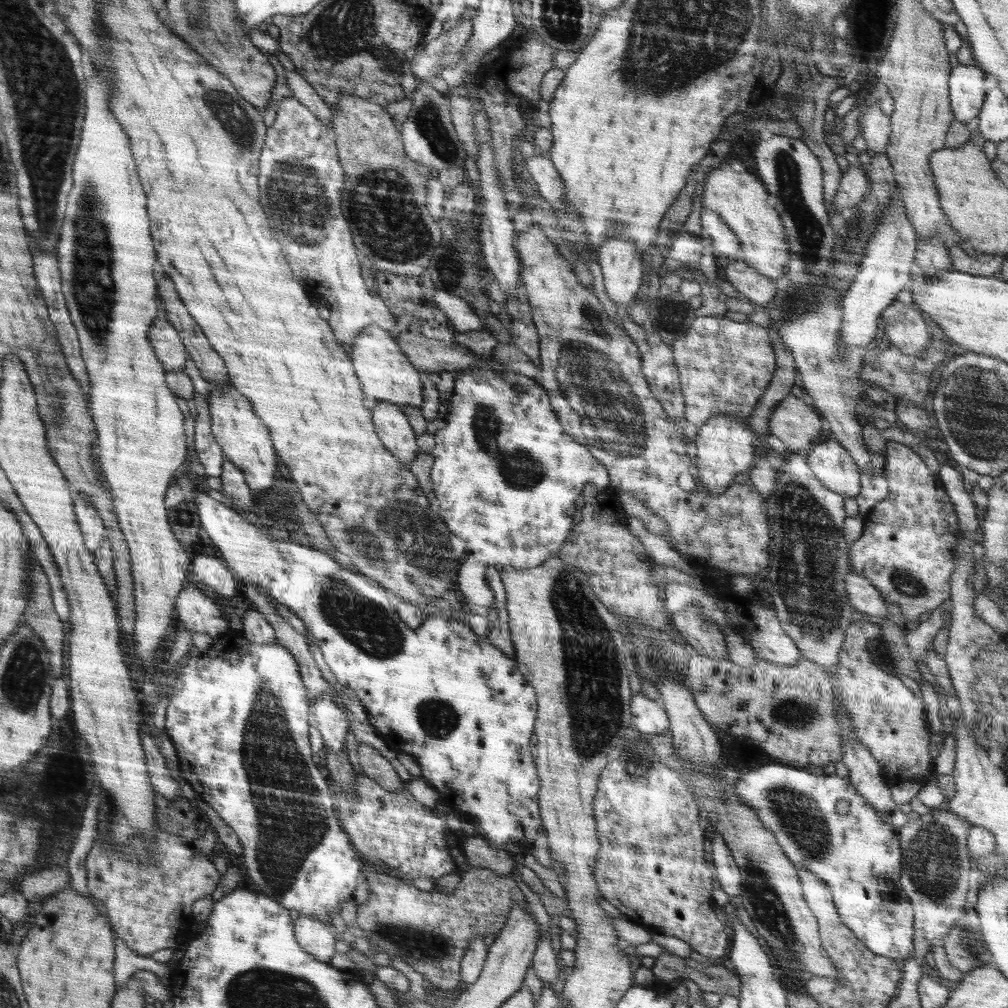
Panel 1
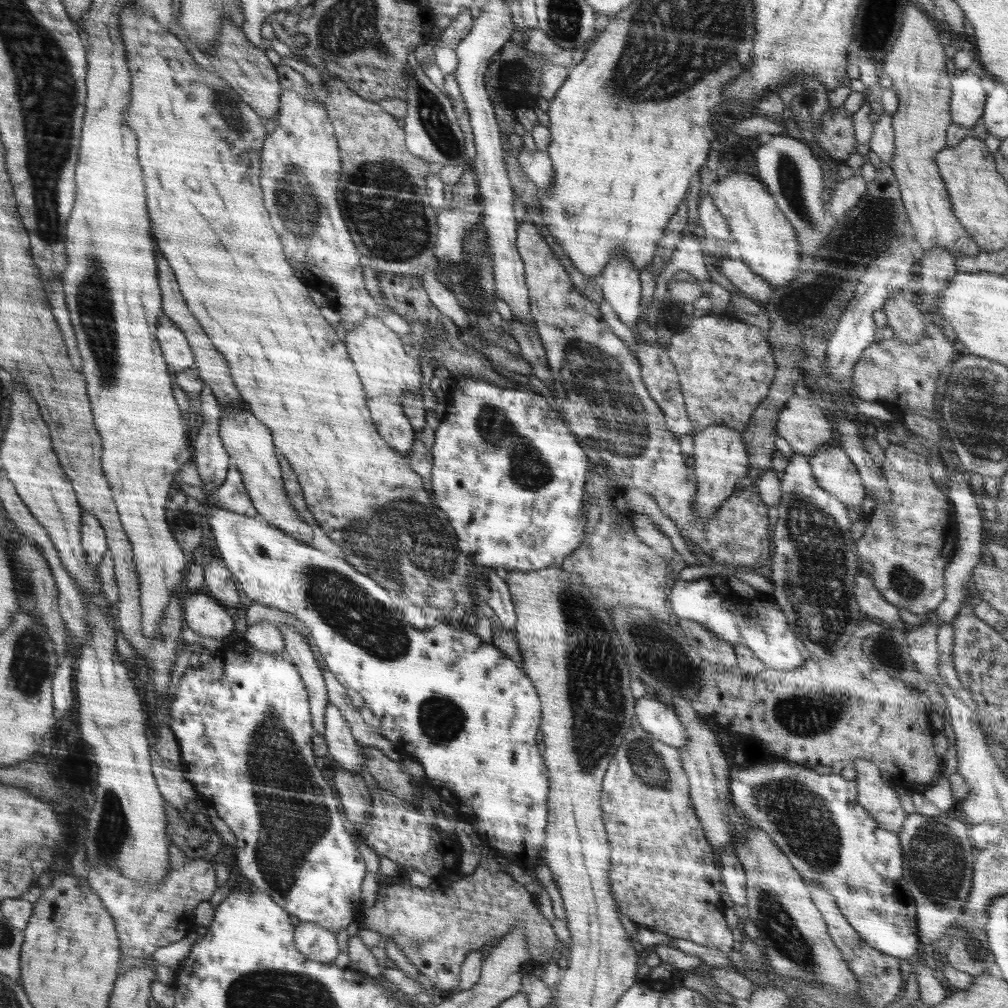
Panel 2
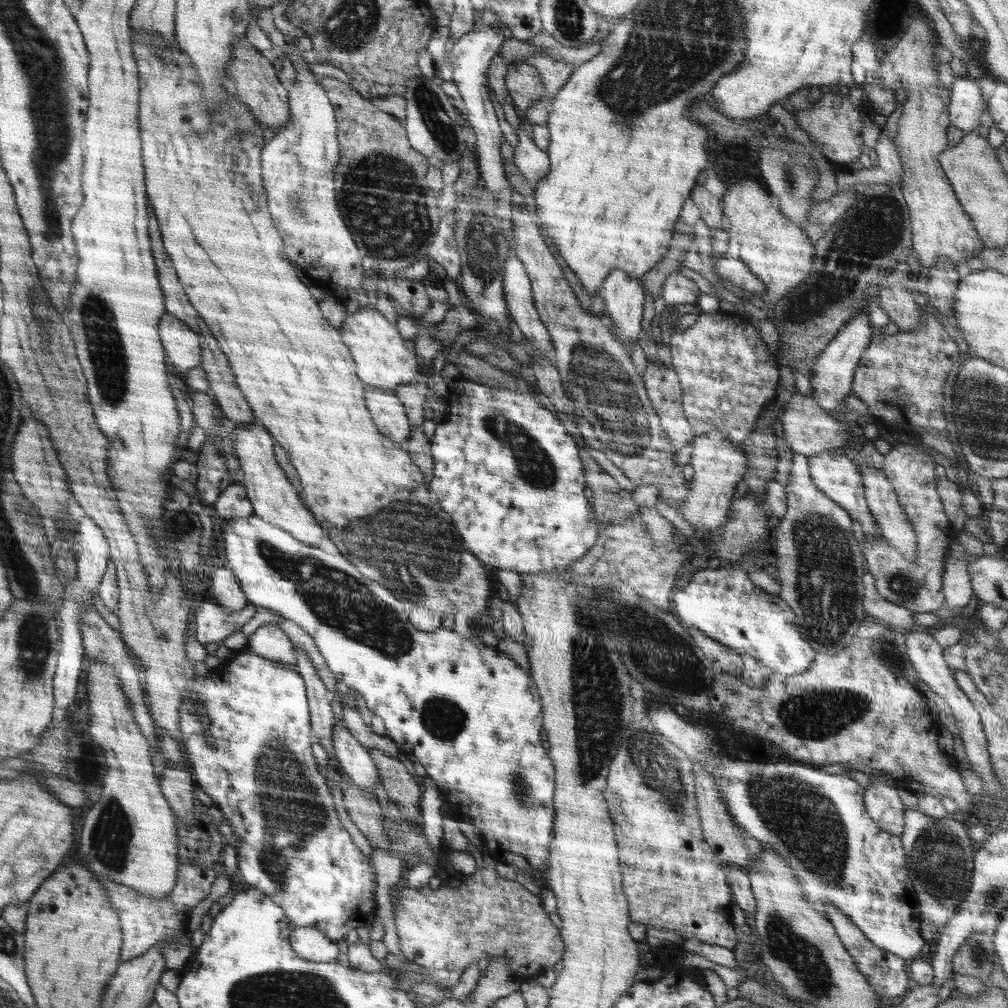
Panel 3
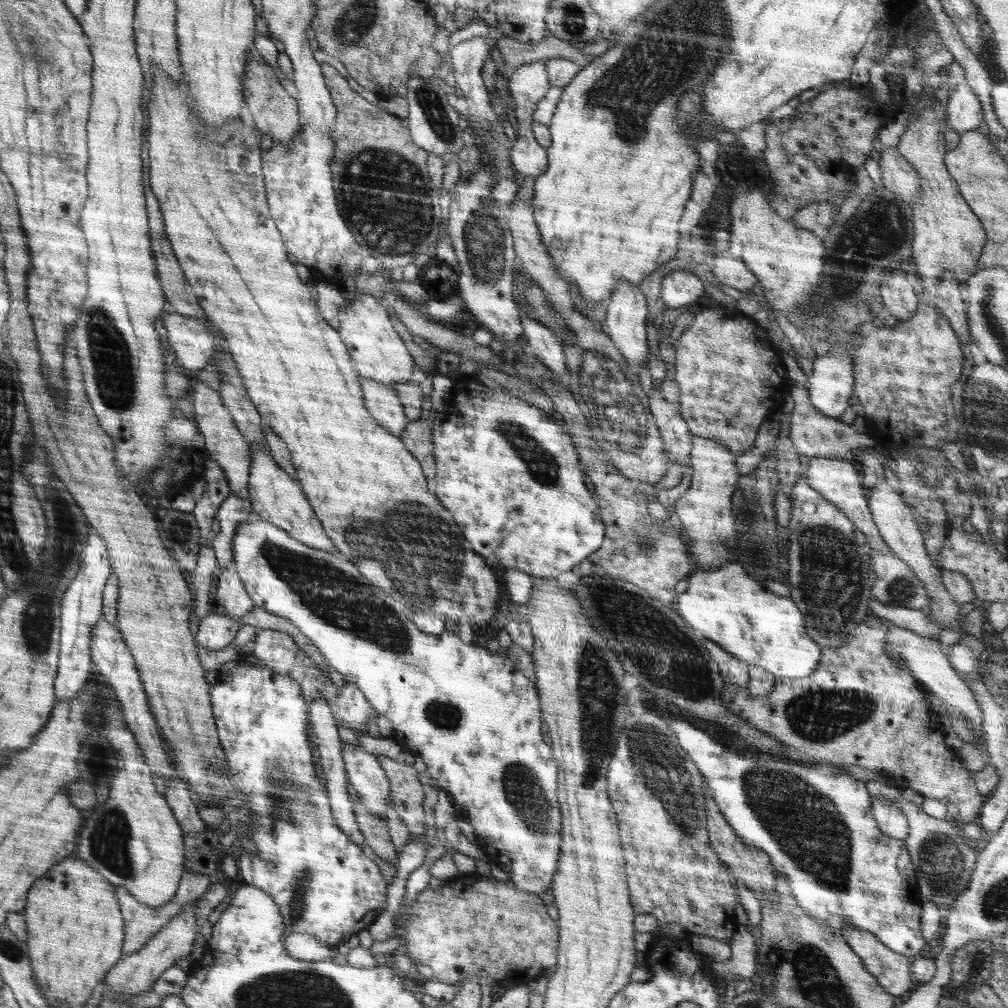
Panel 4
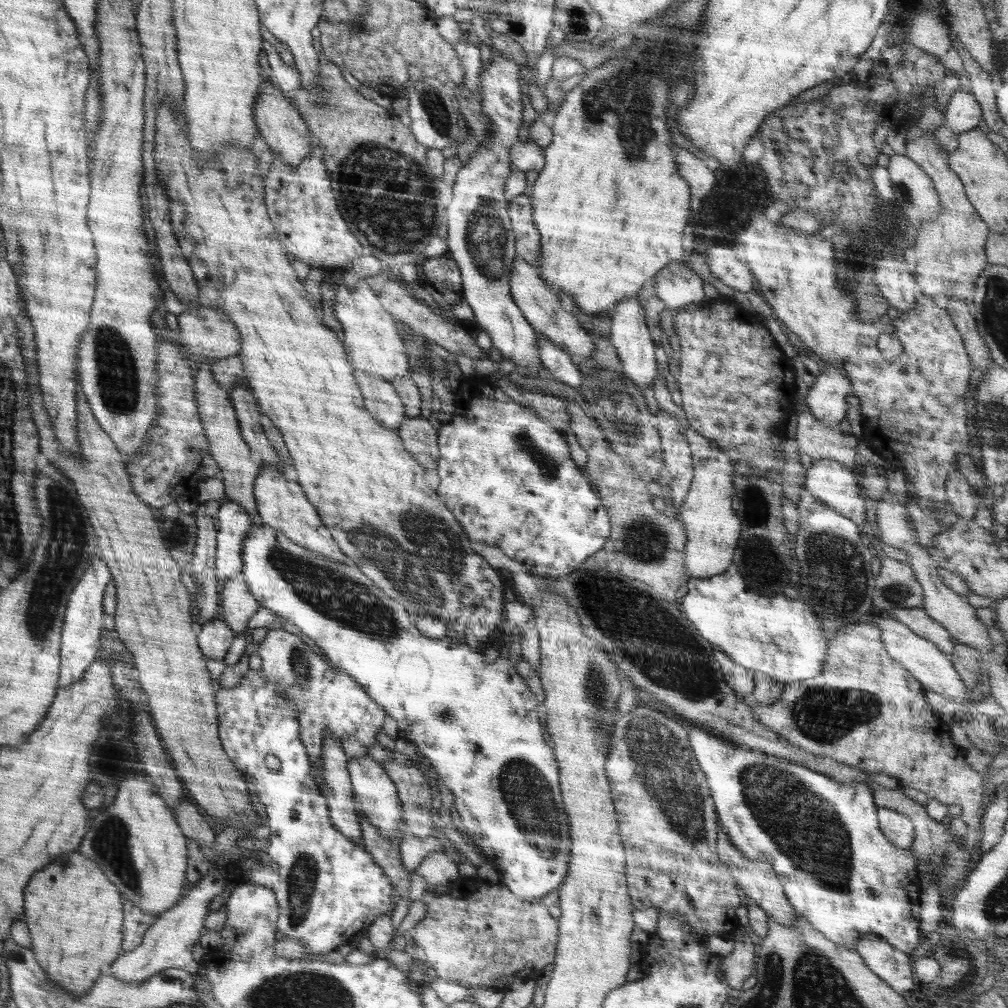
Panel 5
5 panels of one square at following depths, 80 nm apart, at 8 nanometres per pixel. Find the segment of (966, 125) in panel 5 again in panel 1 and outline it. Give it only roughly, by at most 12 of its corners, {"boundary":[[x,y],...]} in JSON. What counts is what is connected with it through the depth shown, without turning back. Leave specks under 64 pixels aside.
{"boundary":[[958,63],[948,92],[955,120],[975,123],[987,93],[984,71]]}

